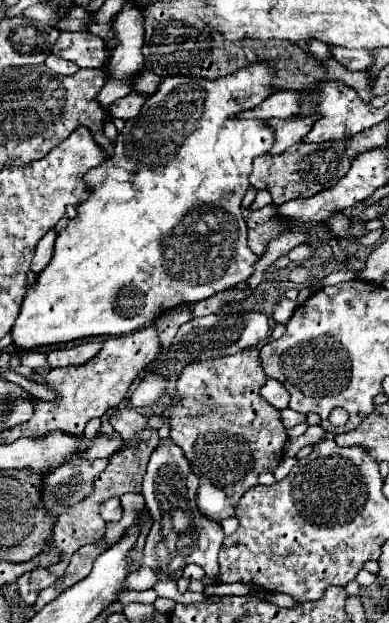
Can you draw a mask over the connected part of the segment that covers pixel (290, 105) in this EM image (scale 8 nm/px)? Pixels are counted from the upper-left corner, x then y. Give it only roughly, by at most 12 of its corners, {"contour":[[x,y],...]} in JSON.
{"contour":[[282,90],[238,118],[290,118],[300,112],[300,92]]}

